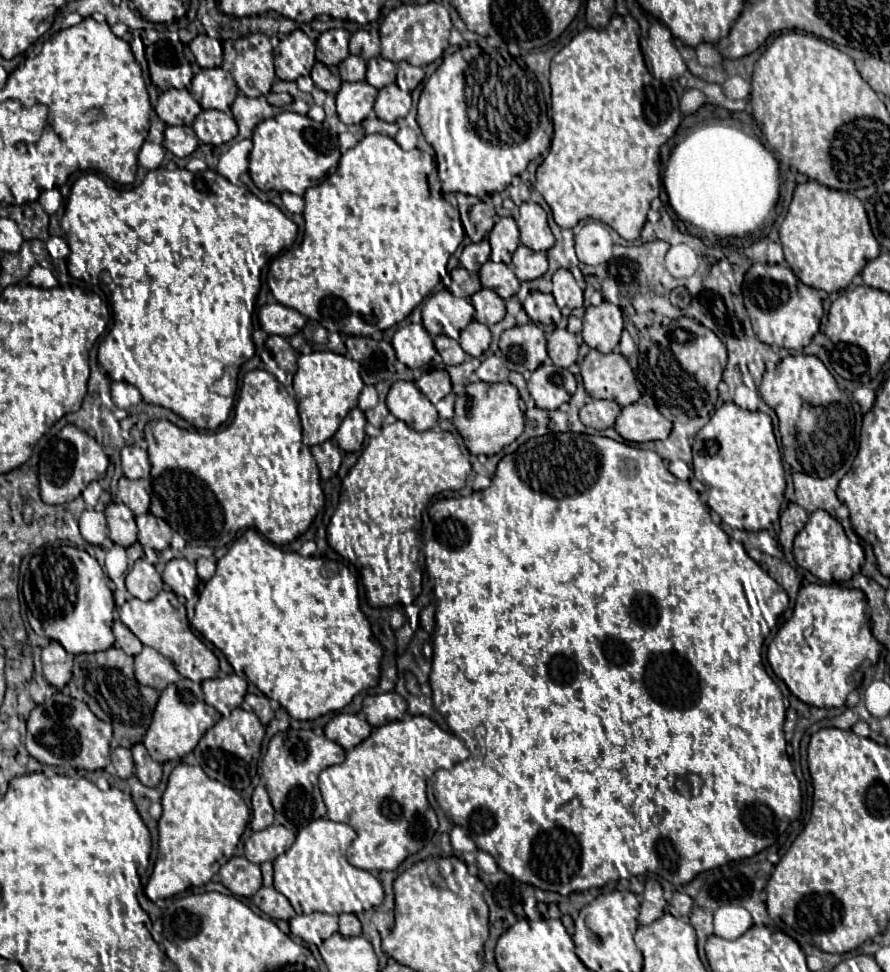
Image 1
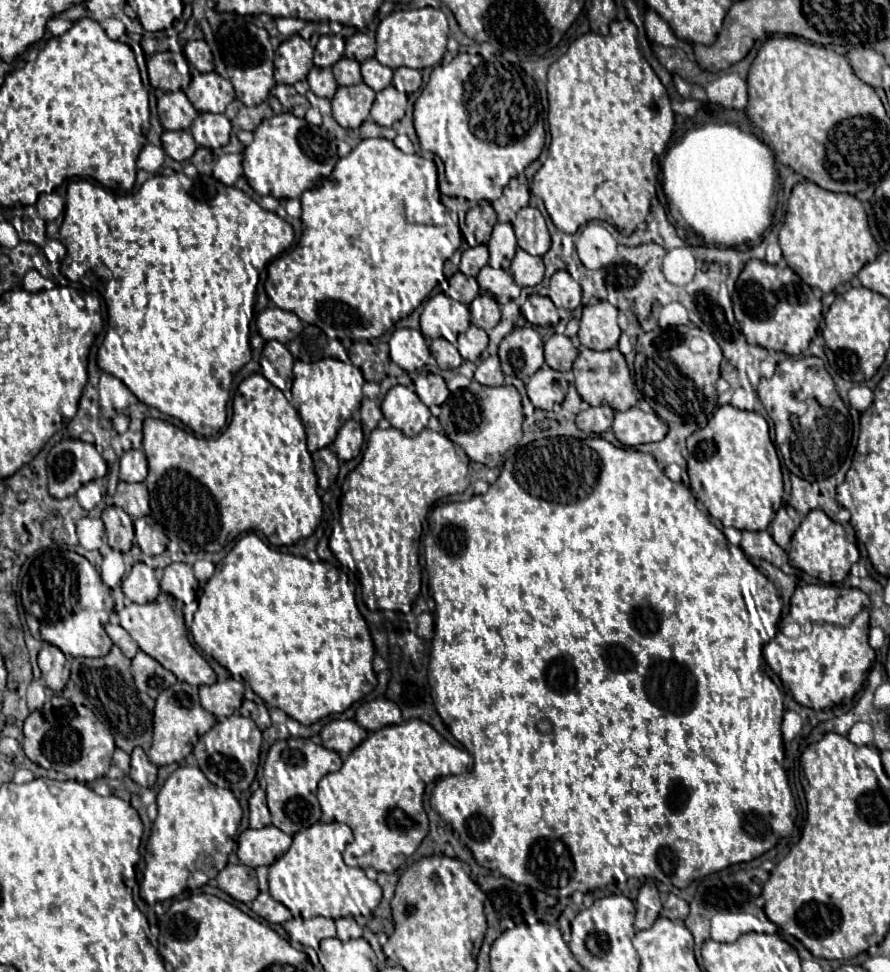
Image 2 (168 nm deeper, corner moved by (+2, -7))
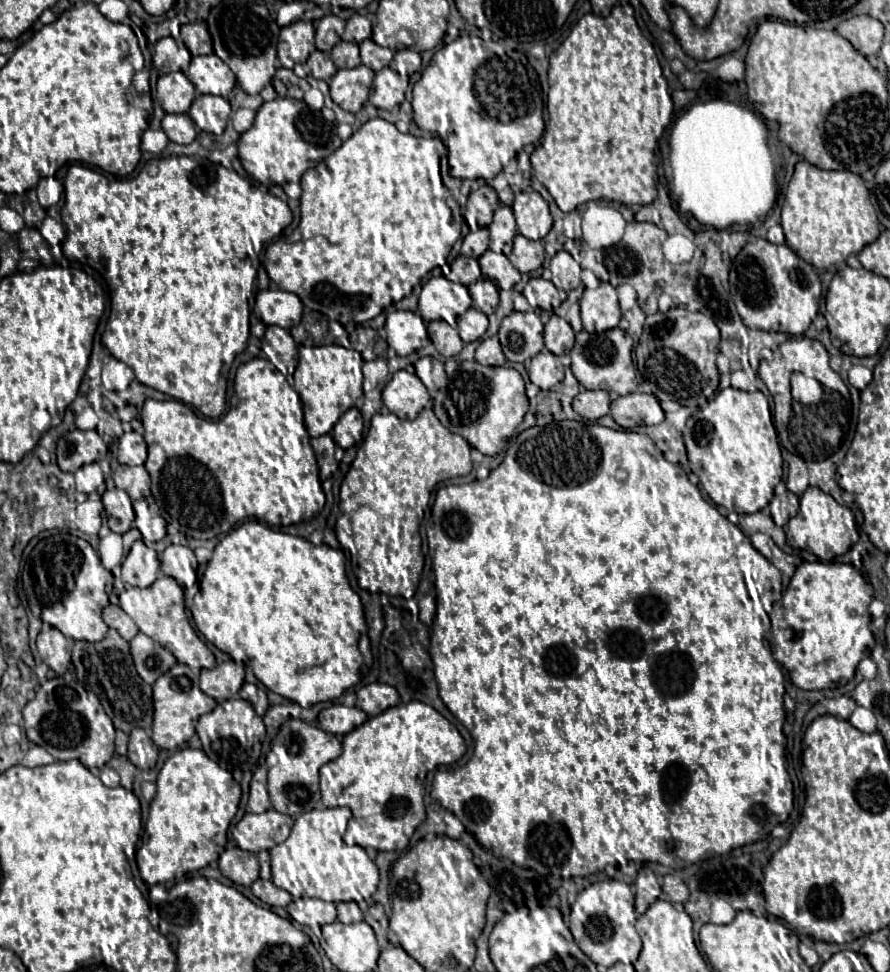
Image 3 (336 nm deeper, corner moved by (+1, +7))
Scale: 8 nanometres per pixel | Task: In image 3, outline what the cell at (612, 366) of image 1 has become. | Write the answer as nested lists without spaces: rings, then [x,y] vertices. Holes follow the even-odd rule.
[[[619,327],[605,333],[593,333],[593,335],[581,331],[575,339],[575,347],[571,349],[571,361],[573,361],[571,371],[585,389],[605,389],[613,395],[635,393],[637,377],[635,377],[631,349],[633,349],[631,337]]]

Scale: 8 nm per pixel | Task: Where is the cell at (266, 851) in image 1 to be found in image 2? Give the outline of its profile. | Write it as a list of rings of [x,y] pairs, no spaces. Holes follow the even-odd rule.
[[[274,825],[262,829],[246,829],[238,837],[238,859],[246,867],[272,865],[288,851],[292,837]]]

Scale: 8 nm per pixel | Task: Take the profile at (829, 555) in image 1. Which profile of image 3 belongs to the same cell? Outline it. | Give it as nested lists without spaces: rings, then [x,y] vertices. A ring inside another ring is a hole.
[[[809,487],[799,497],[801,509],[797,517],[789,519],[787,523],[787,541],[793,549],[805,549],[817,555],[821,561],[833,561],[845,555],[859,539],[858,527],[855,516],[848,508],[841,507],[831,495],[823,493],[817,487]]]

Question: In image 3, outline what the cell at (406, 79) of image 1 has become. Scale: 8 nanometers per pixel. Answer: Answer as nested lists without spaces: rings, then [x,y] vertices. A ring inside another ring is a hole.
[[[403,49],[397,51],[395,57],[389,64],[389,67],[400,74],[413,75],[417,71],[421,71],[421,55],[415,53],[413,49]]]

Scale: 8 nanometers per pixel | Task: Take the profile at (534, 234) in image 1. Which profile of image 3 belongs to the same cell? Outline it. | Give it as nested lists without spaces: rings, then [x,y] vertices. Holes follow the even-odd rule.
[[[523,191],[515,195],[513,213],[517,219],[517,229],[523,237],[531,241],[541,241],[553,227],[553,217],[545,199],[537,191]]]

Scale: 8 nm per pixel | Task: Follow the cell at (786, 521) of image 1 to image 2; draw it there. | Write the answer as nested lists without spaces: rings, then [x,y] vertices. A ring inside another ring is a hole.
[[[788,505],[781,506],[776,511],[775,519],[769,525],[768,531],[774,541],[786,549],[790,543],[790,537],[795,533],[801,521],[802,517],[794,508]]]

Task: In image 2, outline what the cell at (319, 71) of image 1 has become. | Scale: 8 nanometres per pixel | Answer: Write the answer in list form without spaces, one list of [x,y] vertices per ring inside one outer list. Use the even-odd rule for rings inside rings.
[[[312,67],[312,71],[308,73],[308,85],[316,97],[328,97],[328,99],[332,99],[338,89],[332,69],[328,69],[328,67],[326,69]]]

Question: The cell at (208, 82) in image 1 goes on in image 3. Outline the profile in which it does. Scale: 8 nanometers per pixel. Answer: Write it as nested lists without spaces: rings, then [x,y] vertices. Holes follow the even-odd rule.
[[[217,55],[192,57],[185,75],[189,81],[193,81],[197,93],[227,97],[229,91],[237,85],[233,71]]]

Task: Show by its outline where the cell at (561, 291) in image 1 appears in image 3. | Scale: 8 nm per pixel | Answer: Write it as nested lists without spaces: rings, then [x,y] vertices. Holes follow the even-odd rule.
[[[559,251],[553,259],[551,259],[551,273],[553,273],[553,285],[557,289],[565,289],[565,291],[571,291],[571,289],[577,289],[581,285],[581,267],[579,263],[567,253],[567,251]]]

